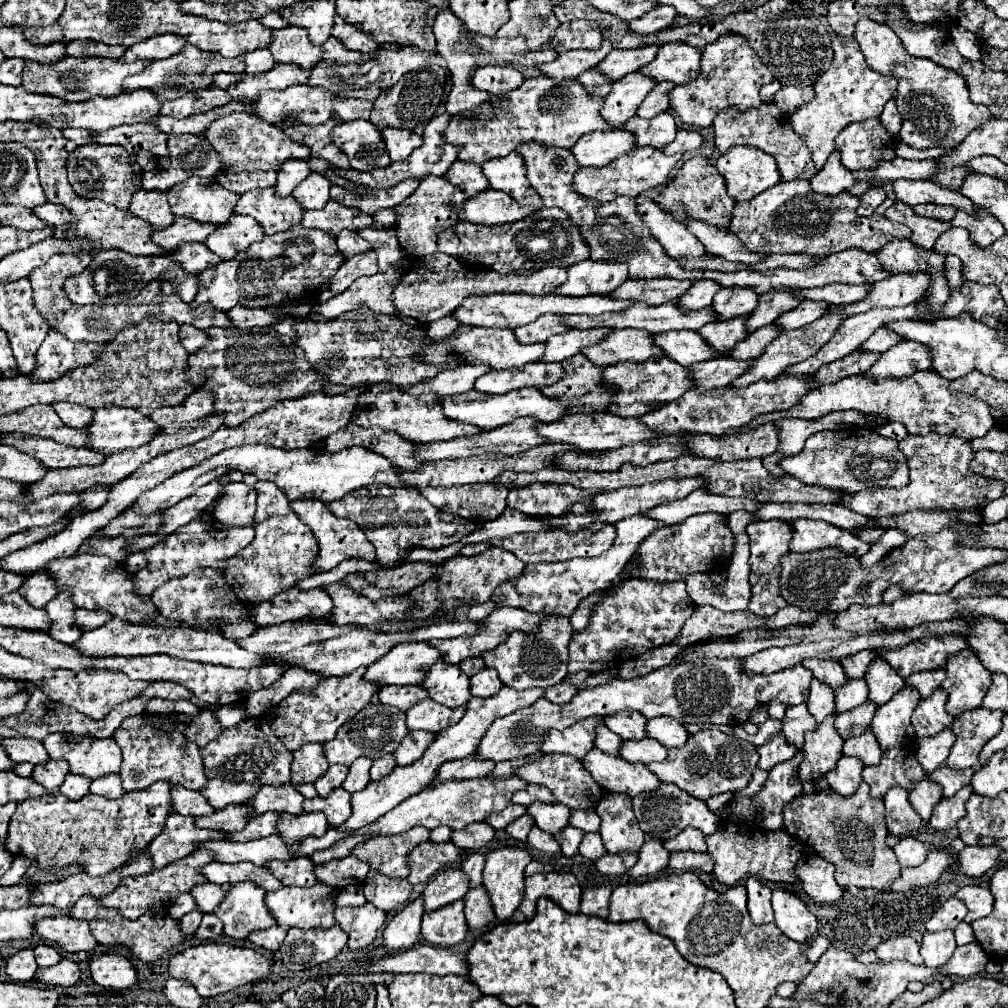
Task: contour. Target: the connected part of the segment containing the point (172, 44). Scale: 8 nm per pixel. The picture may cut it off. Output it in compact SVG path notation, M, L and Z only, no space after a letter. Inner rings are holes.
M165 34L165 36L153 36L151 40L141 40L137 44L133 44L133 48L127 48L127 52L123 54L123 60L139 60L139 58L149 58L149 60L157 60L157 58L169 58L177 52L181 52L181 48L185 46L185 38L183 36L175 36L175 34Z

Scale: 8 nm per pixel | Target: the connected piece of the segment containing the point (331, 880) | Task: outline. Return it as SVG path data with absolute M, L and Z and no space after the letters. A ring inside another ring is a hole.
M347 856L341 860L331 860L321 866L315 866L315 876L319 882L333 886L333 888L343 888L349 884L361 884L367 878L369 866L355 856Z

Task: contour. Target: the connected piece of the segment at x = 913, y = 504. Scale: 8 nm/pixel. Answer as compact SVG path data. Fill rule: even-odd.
M909 434L905 440L899 442L901 450L907 456L909 464L909 484L903 488L867 488L857 494L849 494L849 508L853 512L871 516L871 518L891 518L911 510L975 510L983 508L989 502L1003 496L1005 488L1001 480L993 480L987 476L977 476L969 472L969 462L975 456L971 448L971 440L953 436L953 434L927 434L927 436L913 436Z

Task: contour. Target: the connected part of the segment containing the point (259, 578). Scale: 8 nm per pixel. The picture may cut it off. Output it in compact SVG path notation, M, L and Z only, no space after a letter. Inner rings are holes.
M257 482L255 490L259 494L255 520L251 524L255 538L243 550L231 556L221 570L225 582L245 604L271 600L275 594L285 592L297 586L297 582L303 578L313 576L313 562L319 554L319 544L313 532L309 532L309 528L297 520L287 496L273 482Z

